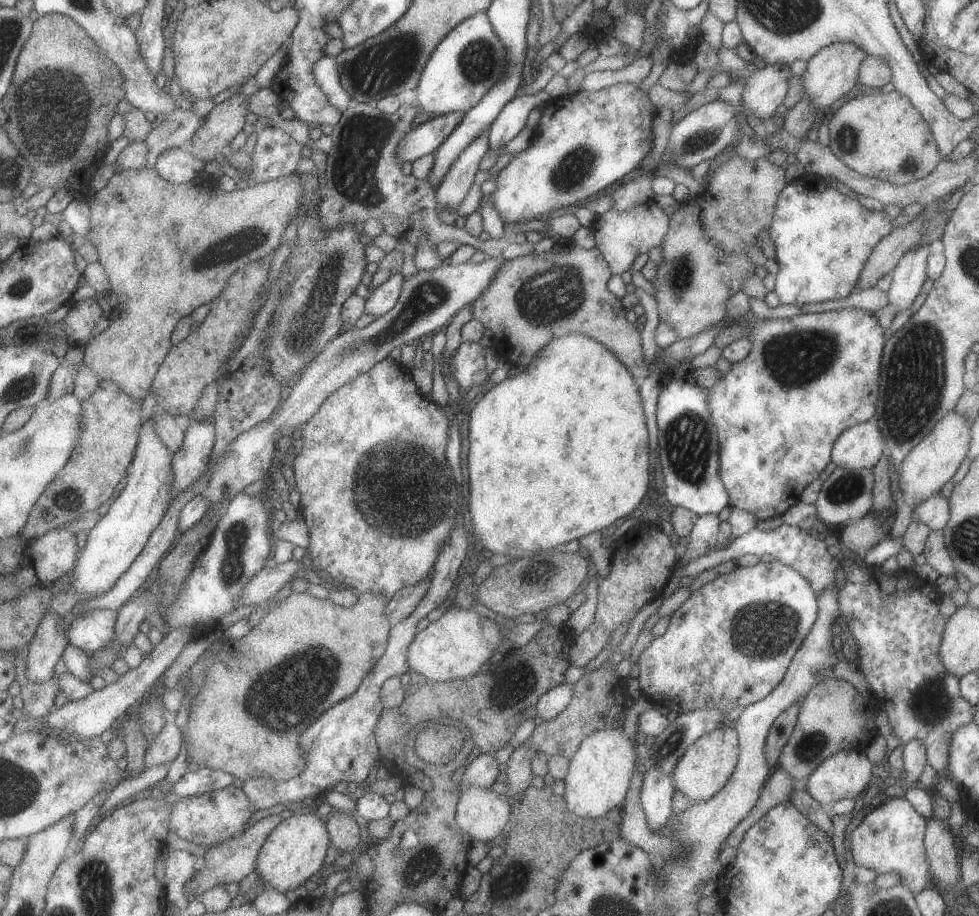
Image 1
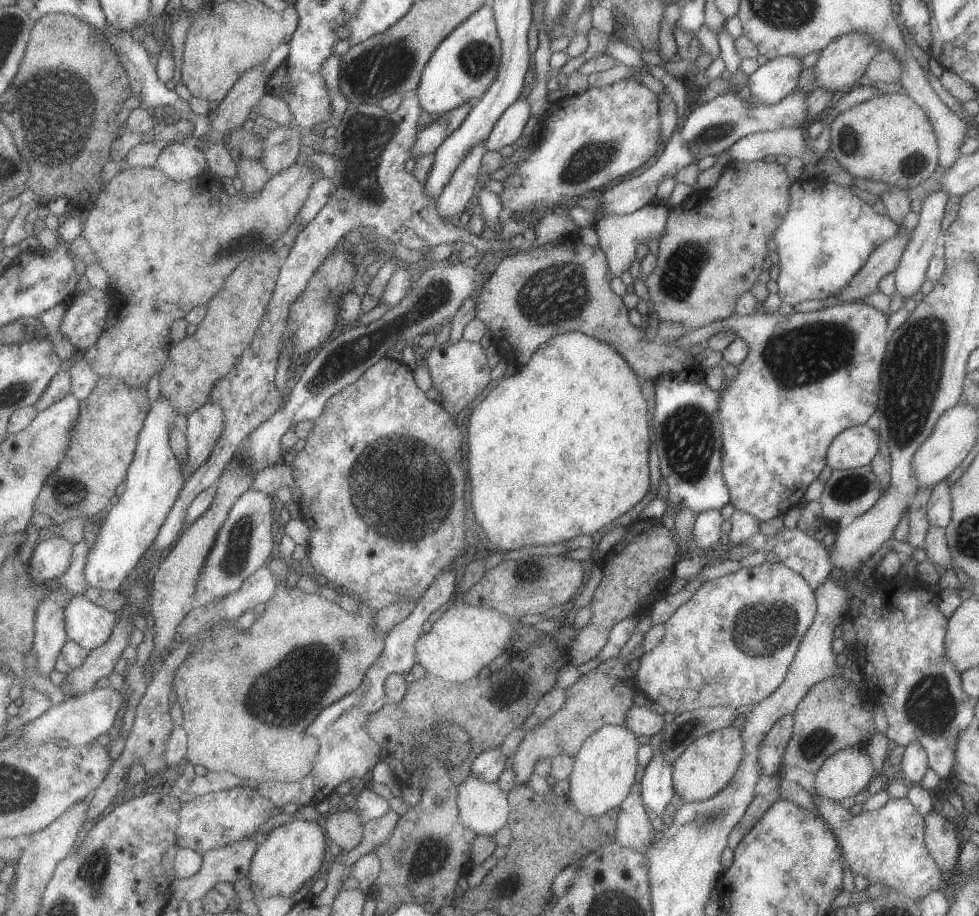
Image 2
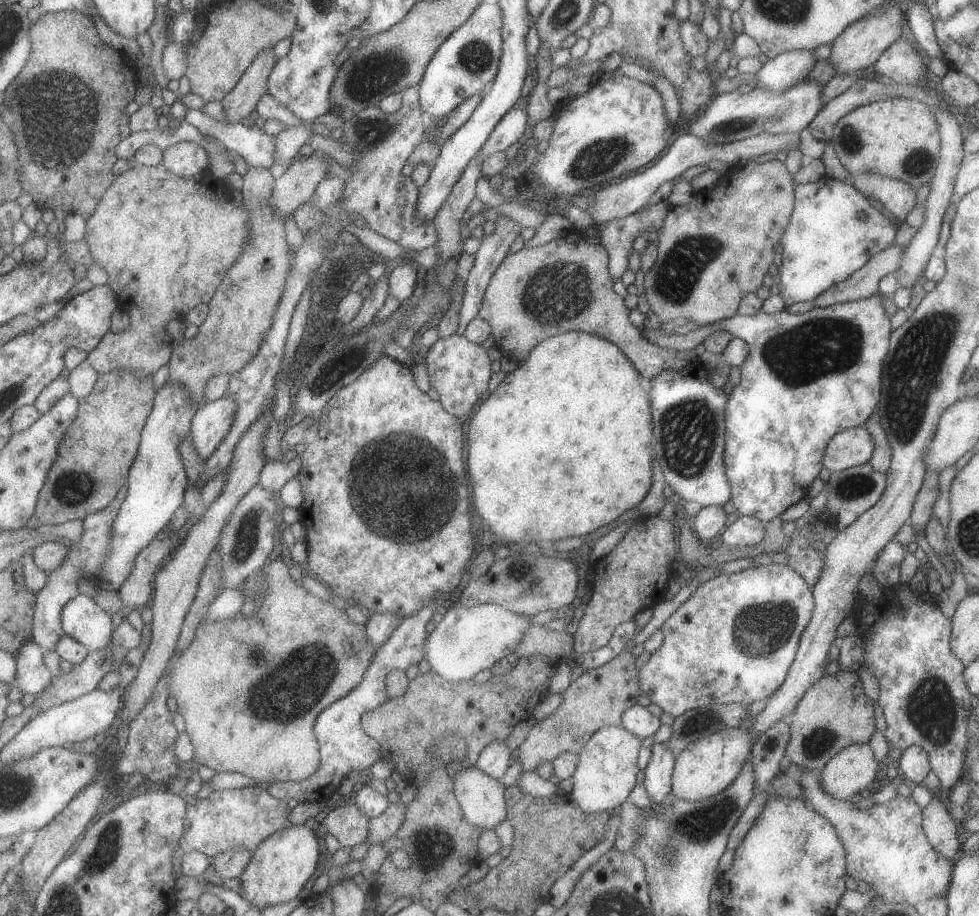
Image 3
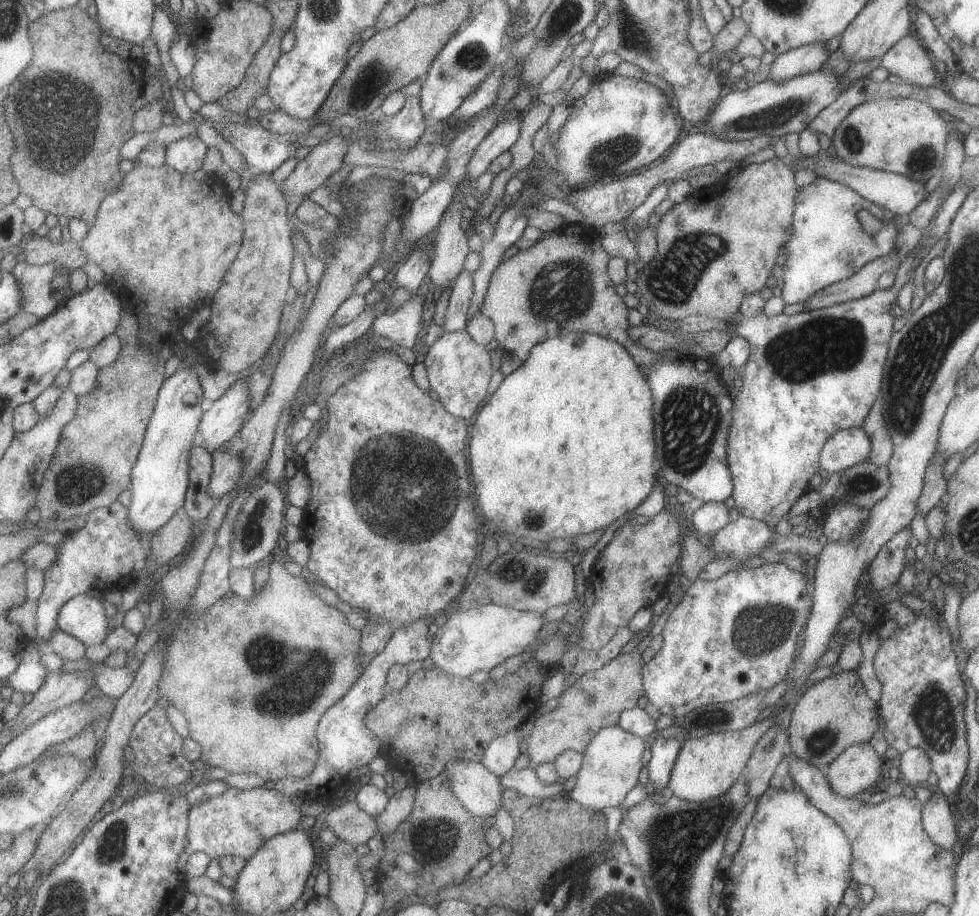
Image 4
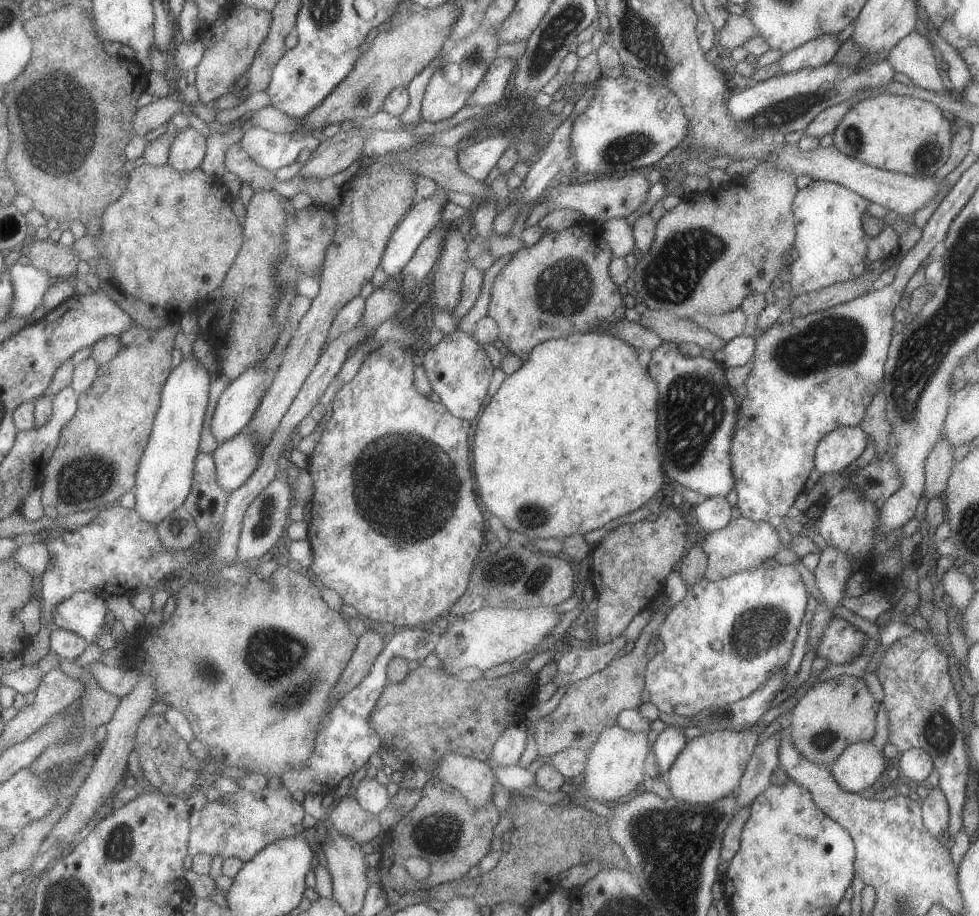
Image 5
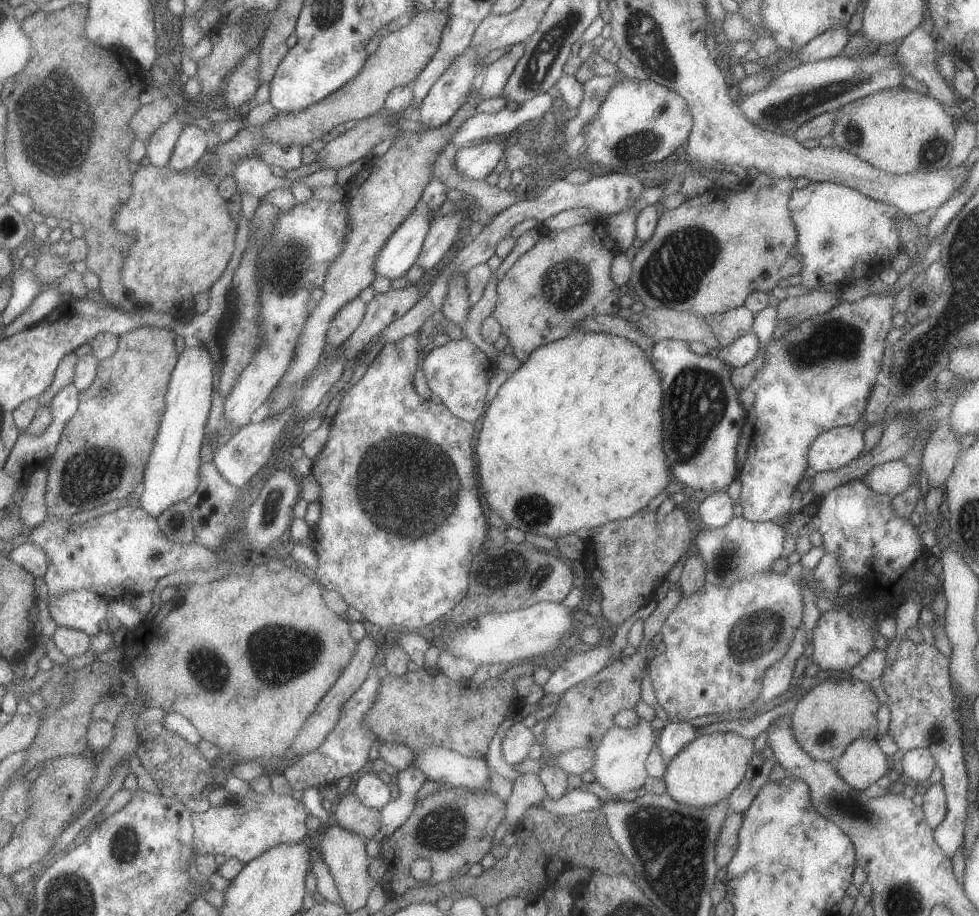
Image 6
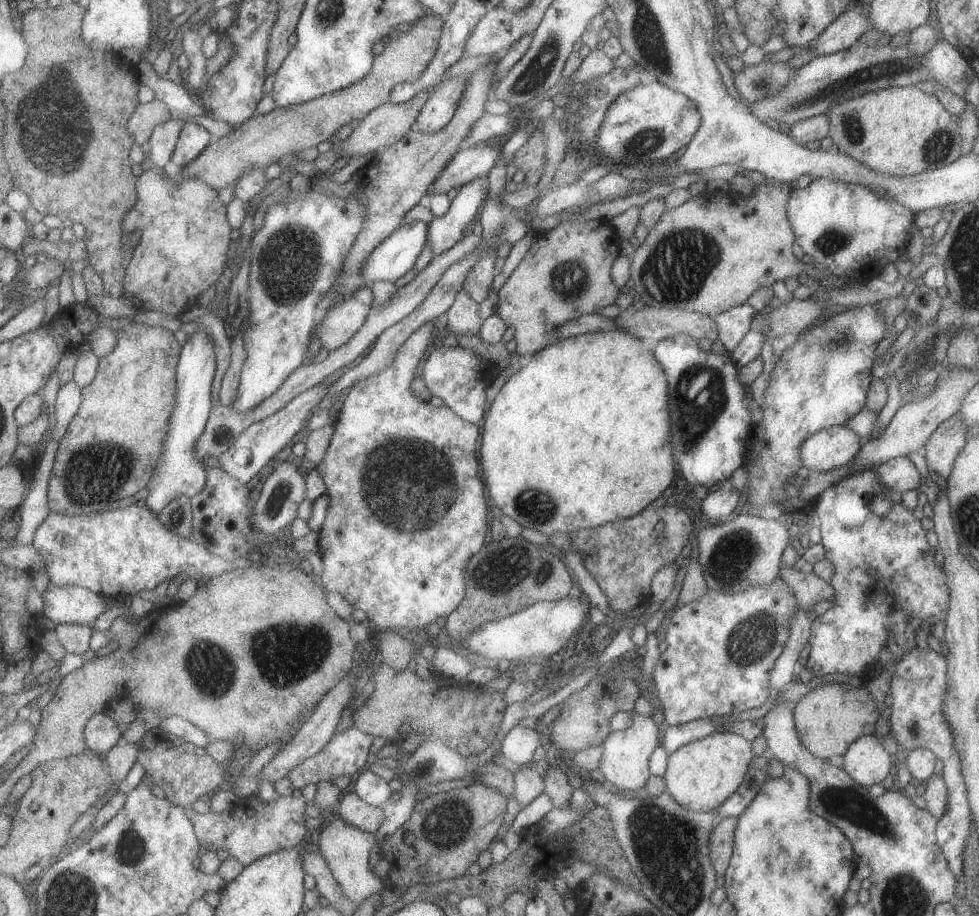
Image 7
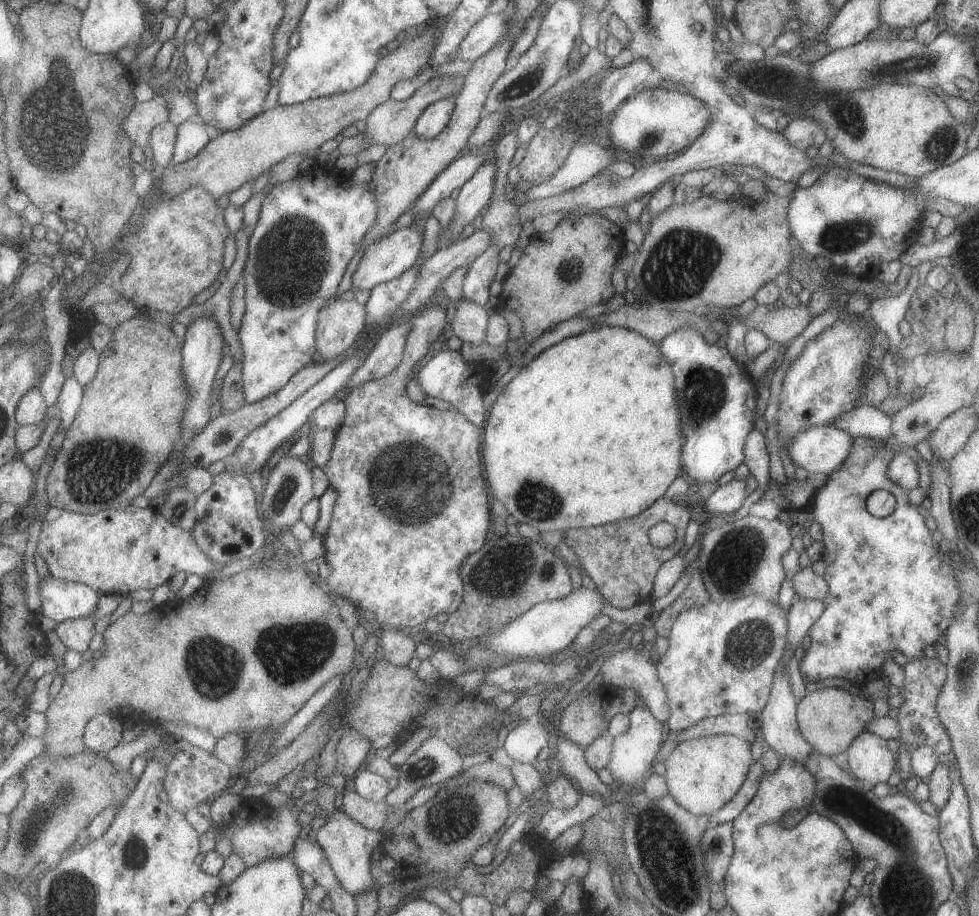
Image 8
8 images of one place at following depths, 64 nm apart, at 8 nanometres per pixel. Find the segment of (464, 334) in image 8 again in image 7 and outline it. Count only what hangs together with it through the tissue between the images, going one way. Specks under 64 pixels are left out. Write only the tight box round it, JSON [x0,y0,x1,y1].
[449,286,486,336]

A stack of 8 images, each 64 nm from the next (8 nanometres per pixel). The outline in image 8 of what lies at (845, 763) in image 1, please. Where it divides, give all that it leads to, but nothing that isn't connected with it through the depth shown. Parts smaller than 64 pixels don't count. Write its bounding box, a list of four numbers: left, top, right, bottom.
[846,731,897,787]

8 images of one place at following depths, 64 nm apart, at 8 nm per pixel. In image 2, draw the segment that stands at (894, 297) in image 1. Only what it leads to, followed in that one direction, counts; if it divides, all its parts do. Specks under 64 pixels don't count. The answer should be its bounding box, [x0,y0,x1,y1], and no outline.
[894,188,949,298]

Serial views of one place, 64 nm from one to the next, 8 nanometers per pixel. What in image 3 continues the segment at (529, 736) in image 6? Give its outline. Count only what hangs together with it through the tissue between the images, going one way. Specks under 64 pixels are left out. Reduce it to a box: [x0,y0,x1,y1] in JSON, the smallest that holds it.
[477,740,519,780]

